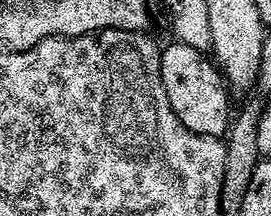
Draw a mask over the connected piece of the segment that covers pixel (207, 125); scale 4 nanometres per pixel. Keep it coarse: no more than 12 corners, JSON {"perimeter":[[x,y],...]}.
{"perimeter":[[161,48],[163,90],[179,122],[224,137],[231,92],[206,53]]}

